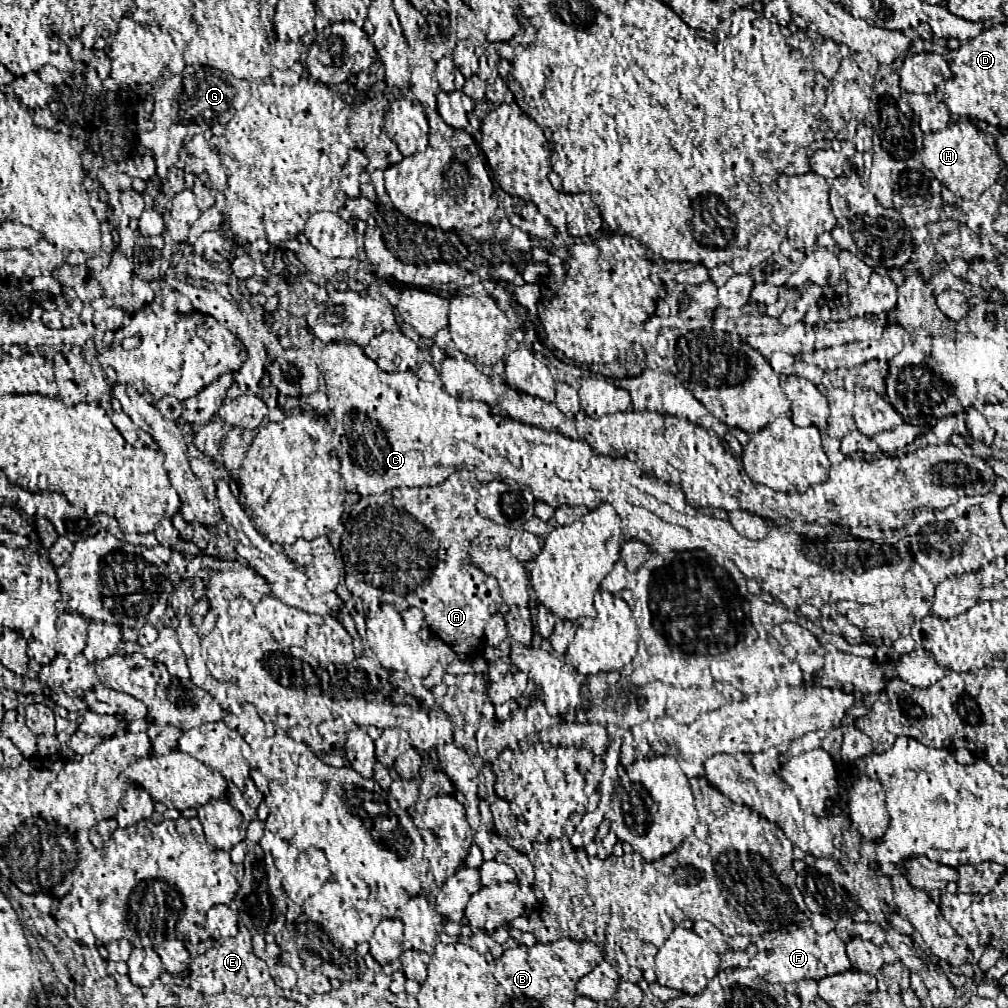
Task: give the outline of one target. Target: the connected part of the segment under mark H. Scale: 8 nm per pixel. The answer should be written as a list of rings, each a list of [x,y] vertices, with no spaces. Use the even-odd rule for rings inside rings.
[[[967,121],[949,123],[945,125],[945,129],[925,135],[921,163],[941,181],[943,187],[947,187],[959,199],[979,199],[979,195],[983,195],[997,183],[997,175],[1001,169],[1001,159],[987,145],[985,135]]]

